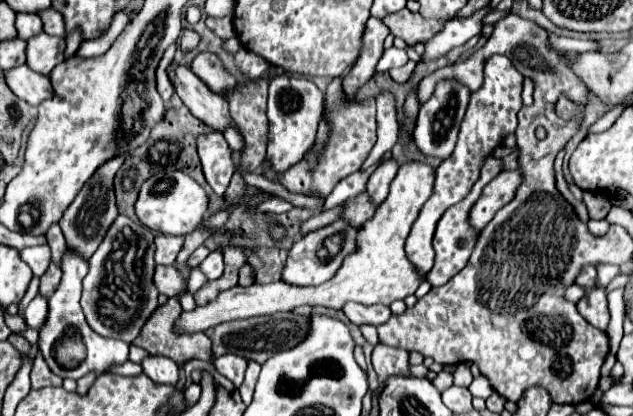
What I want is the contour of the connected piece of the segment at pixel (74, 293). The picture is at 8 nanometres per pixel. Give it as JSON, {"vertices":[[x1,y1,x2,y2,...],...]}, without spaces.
{"vertices":[[70,247,64,249,62,261,62,281,58,289,48,299,48,321,40,331,40,351,44,355,44,361,48,363,50,371,58,377,72,377,80,379,90,371,104,373,114,363,124,363,128,359,130,345,122,339,108,339,100,337,90,329,90,325,84,319,84,311,80,307,80,283,84,281,84,275,88,273,88,259,72,251]]}

